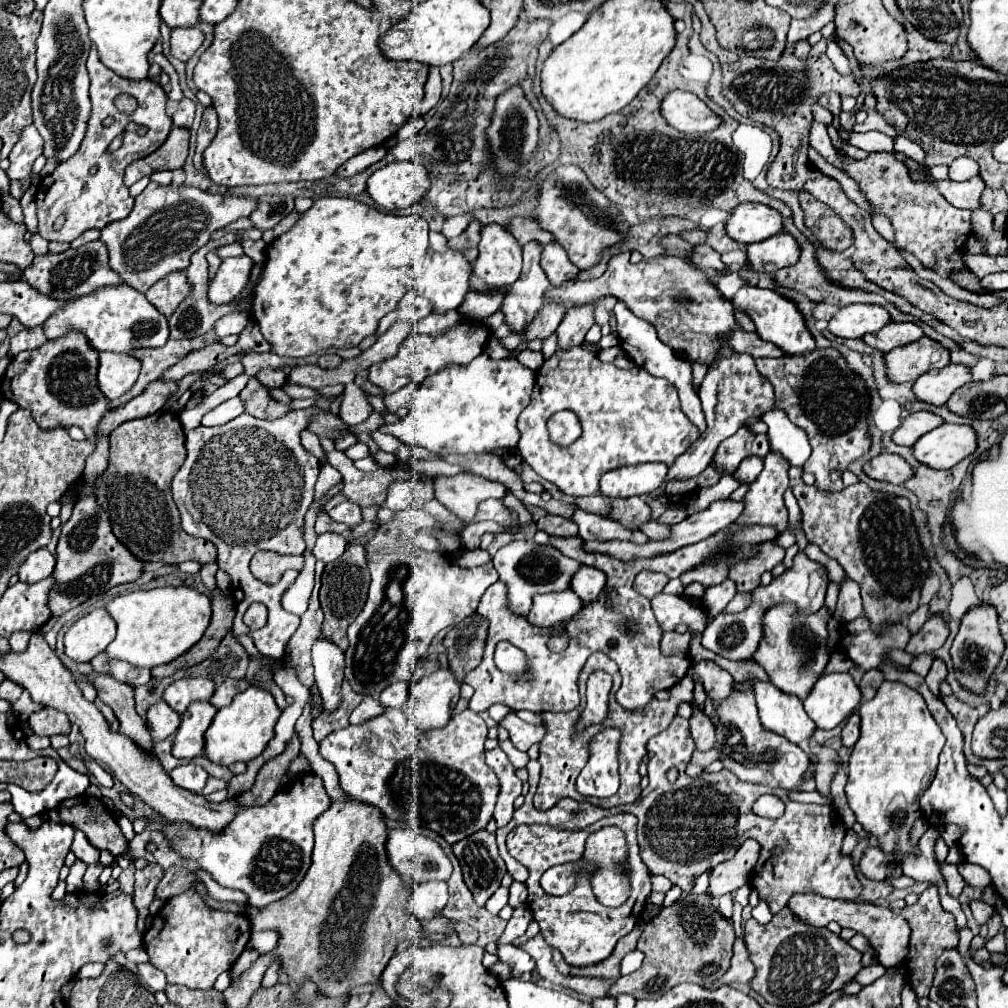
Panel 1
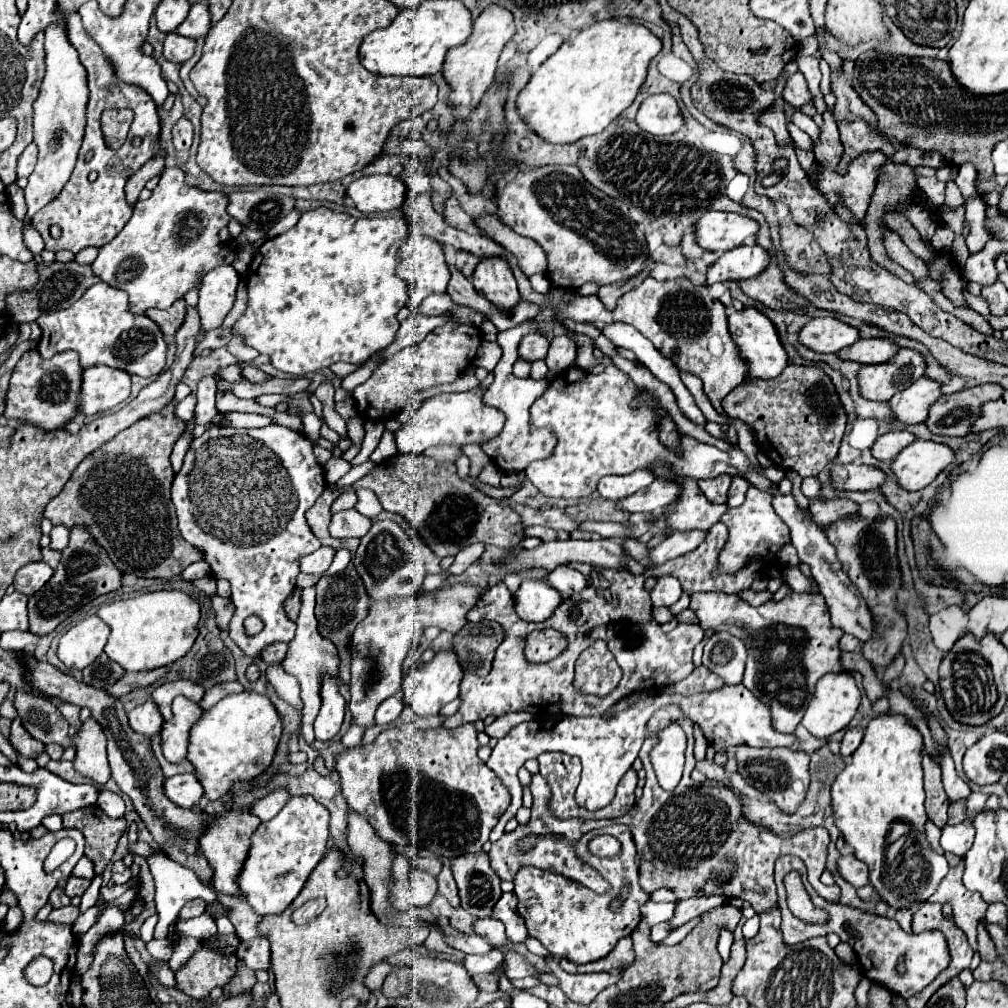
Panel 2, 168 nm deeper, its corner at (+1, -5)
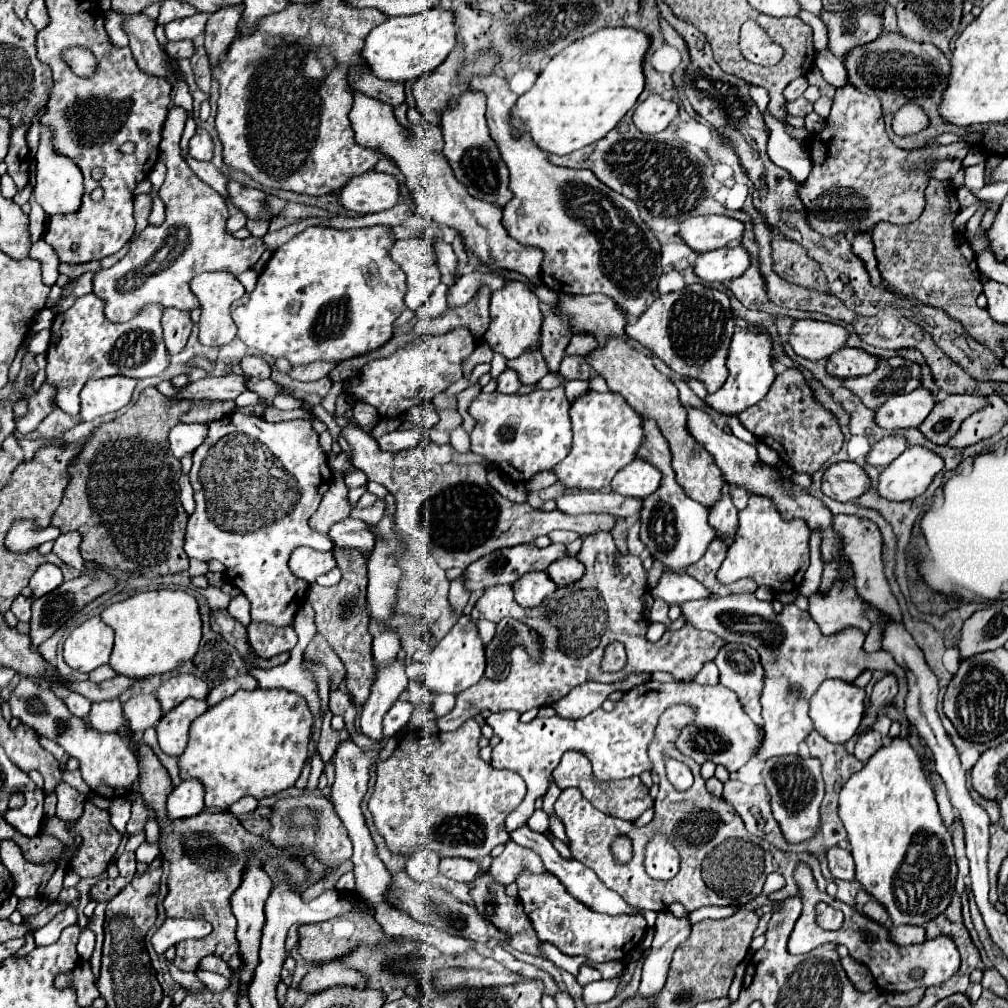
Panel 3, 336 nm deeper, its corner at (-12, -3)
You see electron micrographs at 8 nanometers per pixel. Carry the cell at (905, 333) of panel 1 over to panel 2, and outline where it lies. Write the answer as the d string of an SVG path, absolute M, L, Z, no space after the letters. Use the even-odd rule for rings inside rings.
M857 339L851 347L845 347L837 353L843 361L855 361L861 365L875 365L885 363L899 351L897 345L893 345L889 339Z

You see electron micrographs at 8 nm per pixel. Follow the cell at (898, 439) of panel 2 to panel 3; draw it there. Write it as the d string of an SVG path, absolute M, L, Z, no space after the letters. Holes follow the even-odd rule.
M890 435L880 439L878 443L874 443L872 451L868 453L866 461L870 465L876 465L880 469L888 467L900 453L904 453L908 449L908 441L902 435Z

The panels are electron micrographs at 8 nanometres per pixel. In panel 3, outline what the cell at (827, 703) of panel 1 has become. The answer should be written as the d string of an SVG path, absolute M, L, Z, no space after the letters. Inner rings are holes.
M840 679L824 681L810 701L810 717L814 721L814 729L832 743L846 743L860 727L864 715L864 699L866 691L862 687L856 687L854 683Z

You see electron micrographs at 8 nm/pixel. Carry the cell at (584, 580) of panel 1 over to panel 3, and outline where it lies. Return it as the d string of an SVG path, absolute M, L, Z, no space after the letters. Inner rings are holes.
M564 557L560 561L554 561L546 573L558 587L564 587L572 585L572 581L578 581L584 575L584 565L576 557Z

